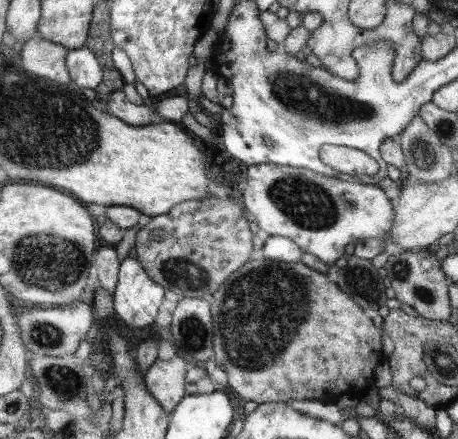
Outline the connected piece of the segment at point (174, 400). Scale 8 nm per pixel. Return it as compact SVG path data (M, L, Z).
M173 356L169 360L159 360L148 365L143 373L143 382L148 391L153 391L161 403L165 403L165 411L171 411L183 399L185 387L185 361Z

